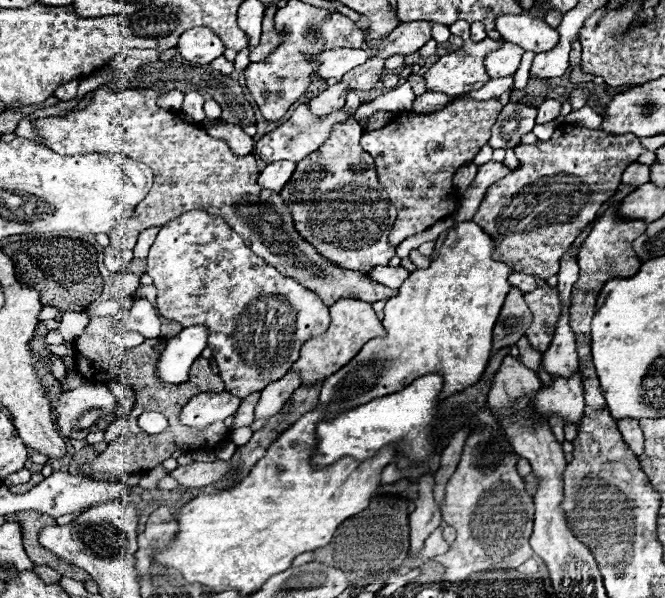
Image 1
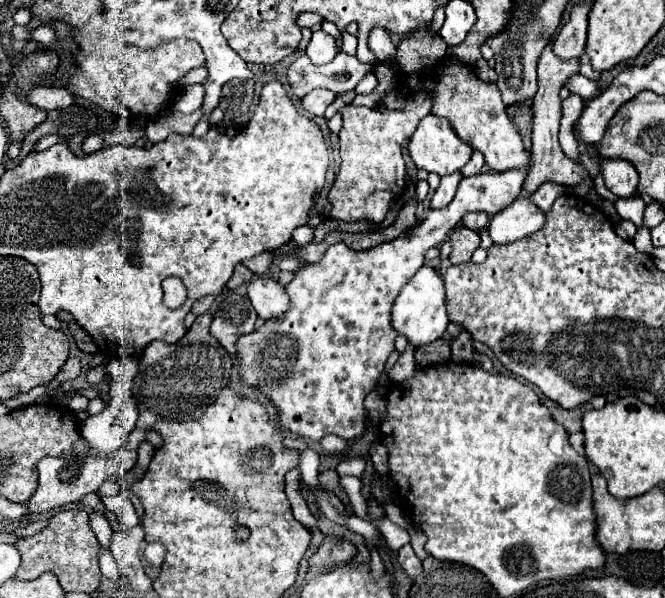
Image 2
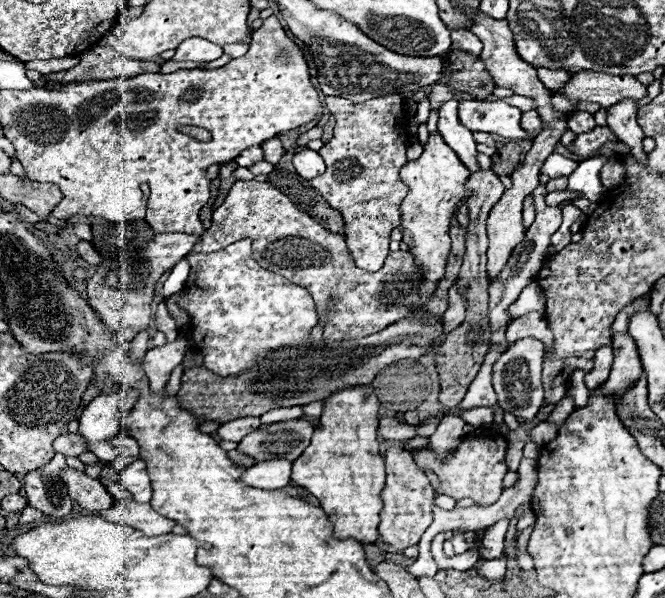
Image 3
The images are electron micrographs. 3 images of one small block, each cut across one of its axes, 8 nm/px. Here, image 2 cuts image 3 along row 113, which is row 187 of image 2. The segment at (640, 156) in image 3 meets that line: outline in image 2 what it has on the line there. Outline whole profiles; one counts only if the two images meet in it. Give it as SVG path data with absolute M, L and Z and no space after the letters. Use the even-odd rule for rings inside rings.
M602 158L600 160L600 174L606 182L606 188L620 198L628 198L630 194L636 192L638 172L628 160Z

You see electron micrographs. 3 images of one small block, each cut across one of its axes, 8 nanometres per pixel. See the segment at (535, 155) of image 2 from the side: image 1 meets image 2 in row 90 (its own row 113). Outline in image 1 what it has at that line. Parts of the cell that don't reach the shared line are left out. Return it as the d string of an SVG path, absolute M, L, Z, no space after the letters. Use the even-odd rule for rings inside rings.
M544 100L538 106L538 116L536 116L536 124L546 124L552 122L558 114L560 114L560 102L558 100Z

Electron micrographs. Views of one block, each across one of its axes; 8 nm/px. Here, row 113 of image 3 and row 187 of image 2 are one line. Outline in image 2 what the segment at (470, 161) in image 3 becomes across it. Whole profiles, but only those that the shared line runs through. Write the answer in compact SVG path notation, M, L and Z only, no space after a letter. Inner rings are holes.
M450 174L450 176L444 176L442 182L440 182L440 188L434 192L432 196L432 202L430 202L430 208L444 208L448 206L448 202L452 202L454 194L456 194L456 188L458 188L458 182L460 182L462 174Z

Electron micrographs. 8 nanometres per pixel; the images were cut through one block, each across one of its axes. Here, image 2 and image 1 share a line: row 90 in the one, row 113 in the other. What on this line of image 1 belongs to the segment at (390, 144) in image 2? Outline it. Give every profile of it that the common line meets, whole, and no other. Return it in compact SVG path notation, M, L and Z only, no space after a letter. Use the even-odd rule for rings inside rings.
M424 92L422 96L416 96L414 104L412 104L412 110L416 114L432 114L432 112L438 112L442 110L446 104L450 104L454 98L450 96L444 96L444 94L436 94L436 92Z

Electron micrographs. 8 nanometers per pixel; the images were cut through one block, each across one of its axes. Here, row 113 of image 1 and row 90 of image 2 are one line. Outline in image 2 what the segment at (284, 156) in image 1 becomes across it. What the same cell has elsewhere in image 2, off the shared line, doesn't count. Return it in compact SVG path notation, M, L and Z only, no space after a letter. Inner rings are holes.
M338 52L336 58L324 66L316 66L302 54L290 68L288 80L298 98L304 98L312 88L330 88L336 94L354 90L368 72L376 68L376 62L360 62L356 56Z

